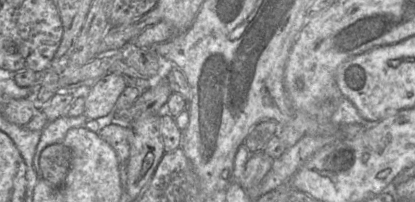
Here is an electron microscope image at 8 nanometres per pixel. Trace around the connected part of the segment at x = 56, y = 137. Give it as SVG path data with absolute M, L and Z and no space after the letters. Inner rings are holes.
M85 114L76 117L61 116L49 122L41 131L42 134L33 159L33 166L39 178L41 176L39 159L44 148L62 142L66 133L71 128L84 127L98 133L103 127L111 123L113 123L113 115L90 119Z

